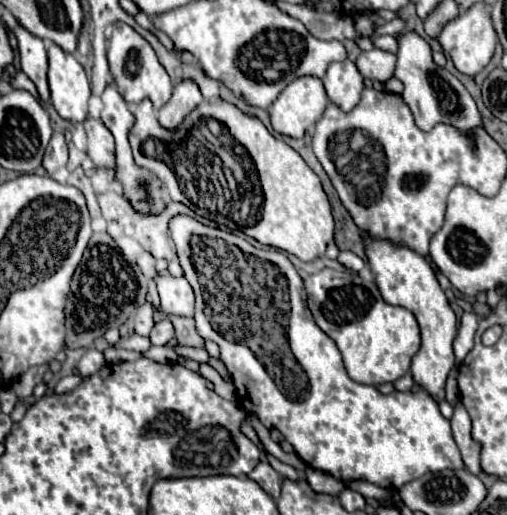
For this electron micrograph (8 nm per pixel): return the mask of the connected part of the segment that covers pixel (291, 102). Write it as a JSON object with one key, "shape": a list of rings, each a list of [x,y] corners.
{"shape":[[[299,77],[299,81],[287,85],[287,89],[283,89],[283,93],[271,105],[271,125],[275,133],[303,139],[307,127],[315,125],[321,119],[327,103],[329,99],[325,95],[321,79]]]}

